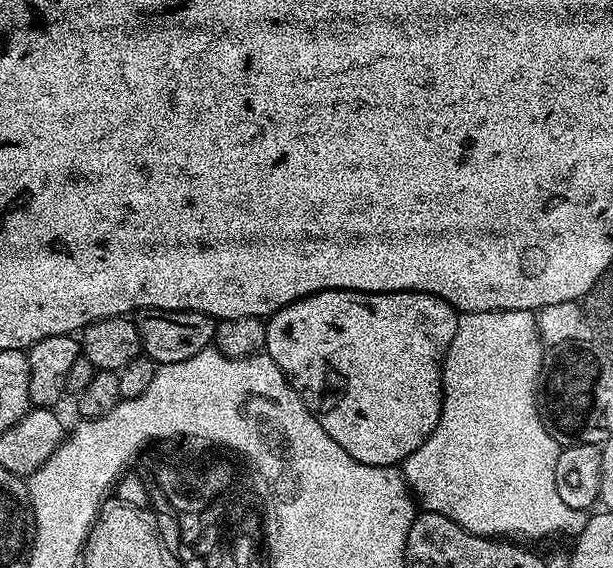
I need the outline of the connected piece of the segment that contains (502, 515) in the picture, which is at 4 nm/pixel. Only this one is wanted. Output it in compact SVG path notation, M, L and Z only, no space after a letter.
M508 310L507 312L468 312L459 315L456 334L446 352L445 360L442 361L442 413L436 422L436 430L432 430L427 440L400 465L400 471L406 478L406 487L425 511L452 518L452 522L456 522L475 536L522 538L518 536L554 536L557 532L563 532L564 535L570 536L569 538L576 538L581 534L587 517L569 508L556 491L556 462L560 445L554 441L552 434L548 434L542 416L538 412L538 376L542 373L543 355L544 343L539 336L538 318L534 312Z

